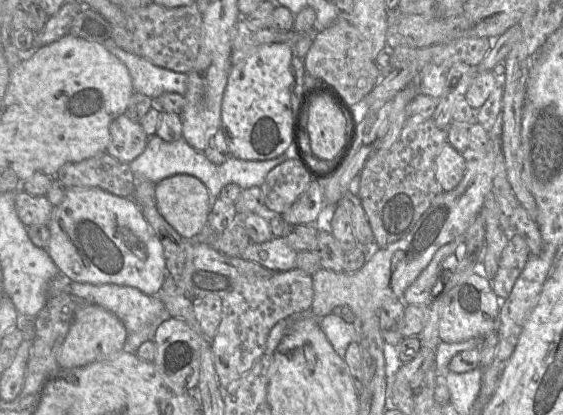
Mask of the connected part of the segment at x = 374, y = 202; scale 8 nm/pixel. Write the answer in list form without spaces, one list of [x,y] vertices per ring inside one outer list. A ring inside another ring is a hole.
[[[408,118],[397,141],[365,162],[354,187],[378,248],[404,237],[431,206],[429,185],[435,179],[435,159],[445,143],[447,130],[437,128],[432,118]]]

